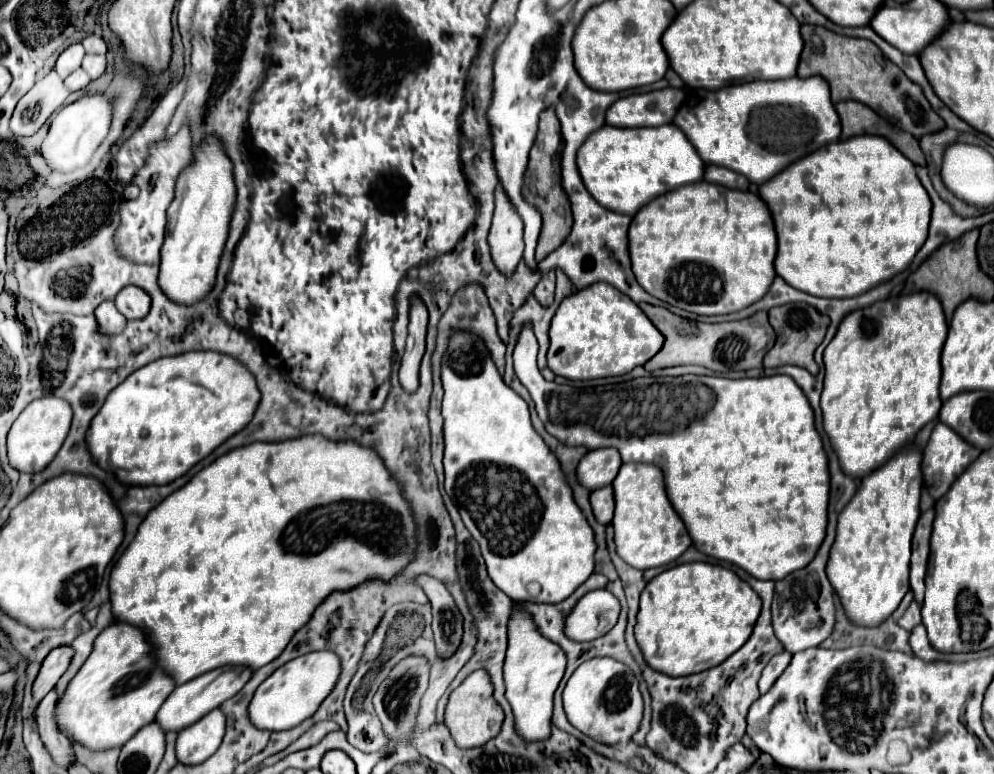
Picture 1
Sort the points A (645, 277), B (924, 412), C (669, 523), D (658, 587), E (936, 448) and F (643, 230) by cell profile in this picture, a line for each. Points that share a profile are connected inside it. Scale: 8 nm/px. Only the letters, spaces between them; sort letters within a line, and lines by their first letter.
A F
B
C
D
E

